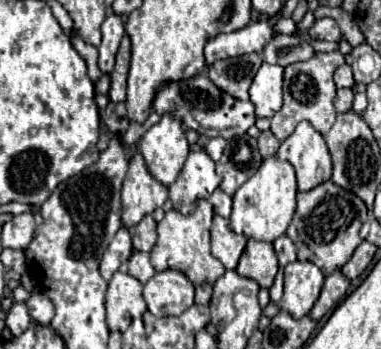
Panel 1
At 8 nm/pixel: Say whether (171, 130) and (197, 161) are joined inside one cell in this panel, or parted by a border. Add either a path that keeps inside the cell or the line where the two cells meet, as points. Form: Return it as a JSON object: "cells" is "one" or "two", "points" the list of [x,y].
{"cells":"two","points":[[169,187],[178,177],[180,170],[184,167],[188,154],[191,152]]}

